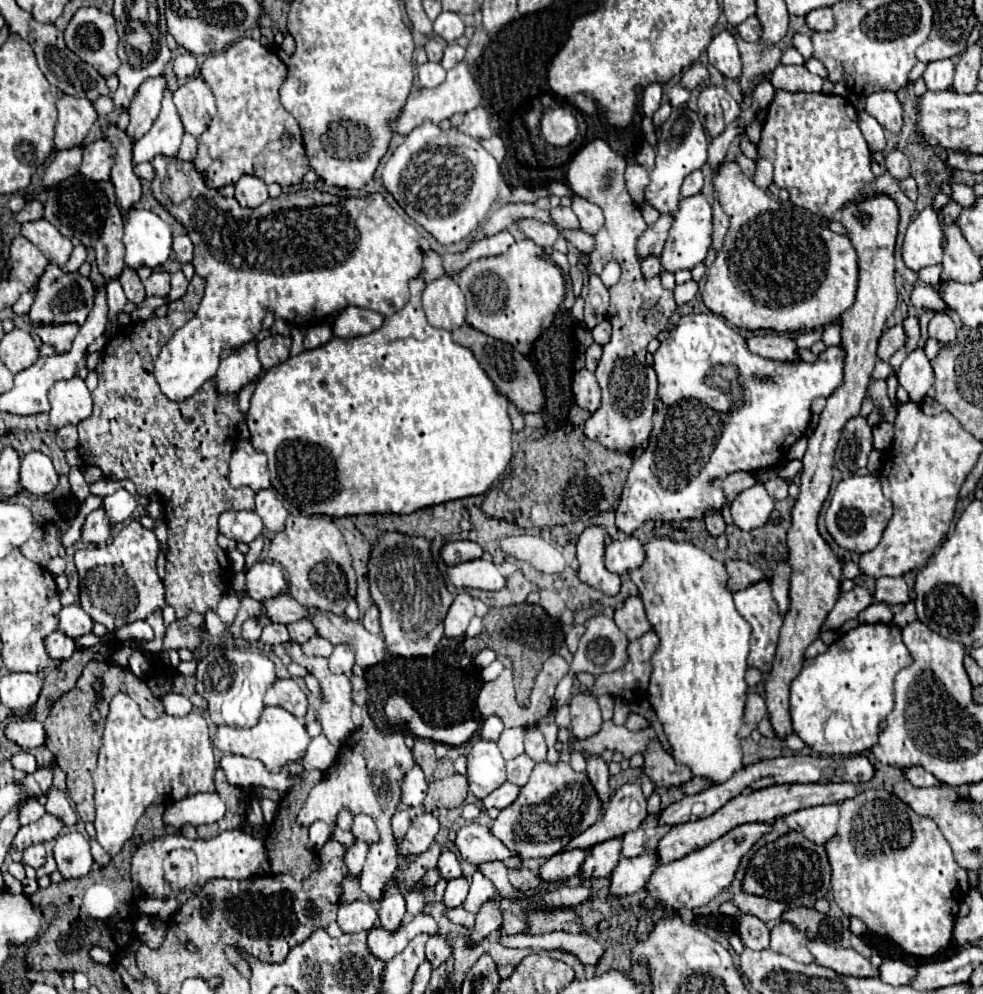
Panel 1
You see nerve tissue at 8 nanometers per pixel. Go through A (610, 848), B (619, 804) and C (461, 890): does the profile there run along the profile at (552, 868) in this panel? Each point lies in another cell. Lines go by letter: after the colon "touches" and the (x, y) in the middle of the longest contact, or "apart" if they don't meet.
A: touches (582, 862)
B: touches (576, 848)
C: apart

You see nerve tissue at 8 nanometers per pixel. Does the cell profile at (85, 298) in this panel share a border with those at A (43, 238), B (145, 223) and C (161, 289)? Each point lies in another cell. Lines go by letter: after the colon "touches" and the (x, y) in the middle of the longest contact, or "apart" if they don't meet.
A: touches (56, 264)
B: apart
C: apart

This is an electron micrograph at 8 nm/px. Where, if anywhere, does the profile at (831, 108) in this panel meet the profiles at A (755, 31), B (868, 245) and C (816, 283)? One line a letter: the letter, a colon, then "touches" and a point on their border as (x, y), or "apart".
A: apart
B: touches (843, 207)
C: touches (804, 208)

